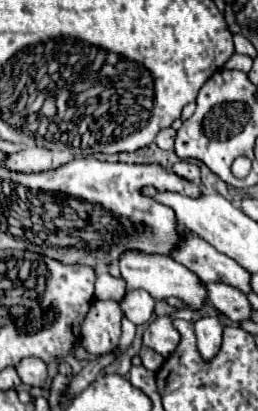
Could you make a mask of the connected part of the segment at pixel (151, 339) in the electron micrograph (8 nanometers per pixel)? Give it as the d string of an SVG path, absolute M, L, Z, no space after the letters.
M158 316L142 334L142 344L160 352L162 356L170 356L180 342L178 330L172 326L170 316Z

